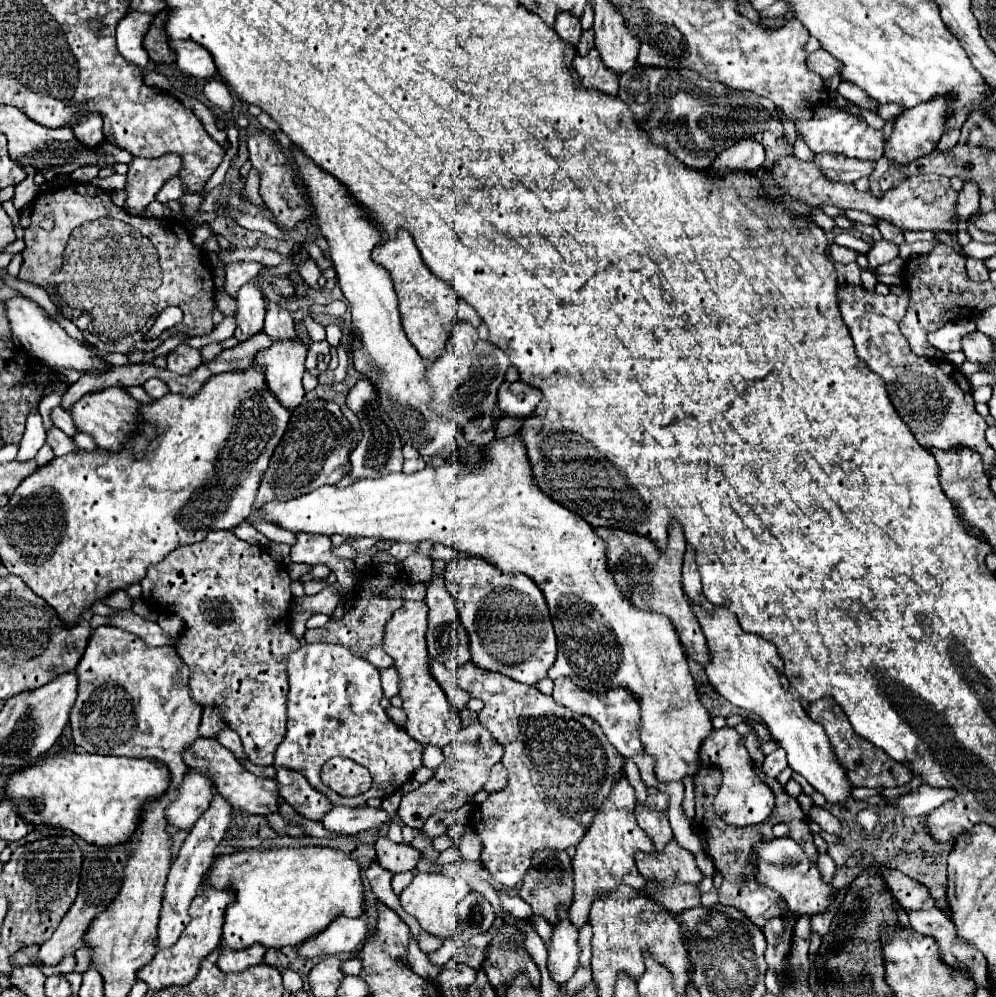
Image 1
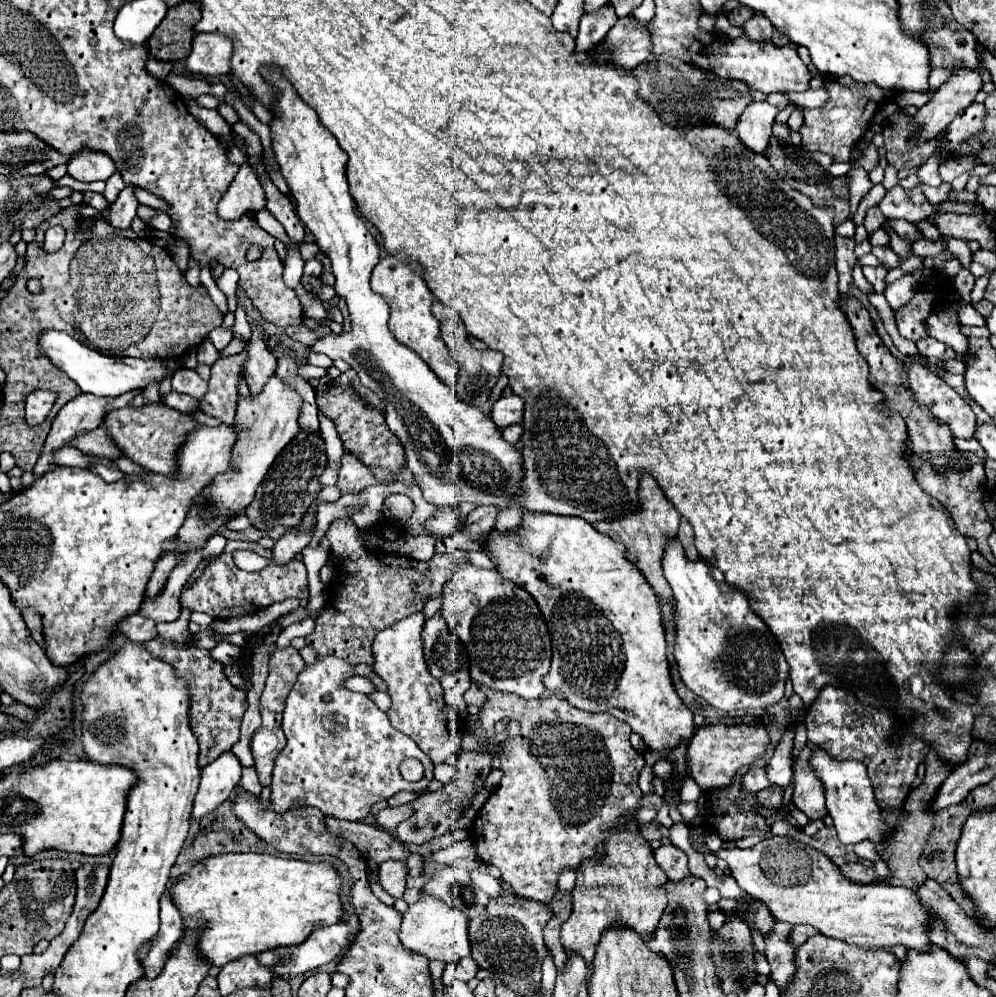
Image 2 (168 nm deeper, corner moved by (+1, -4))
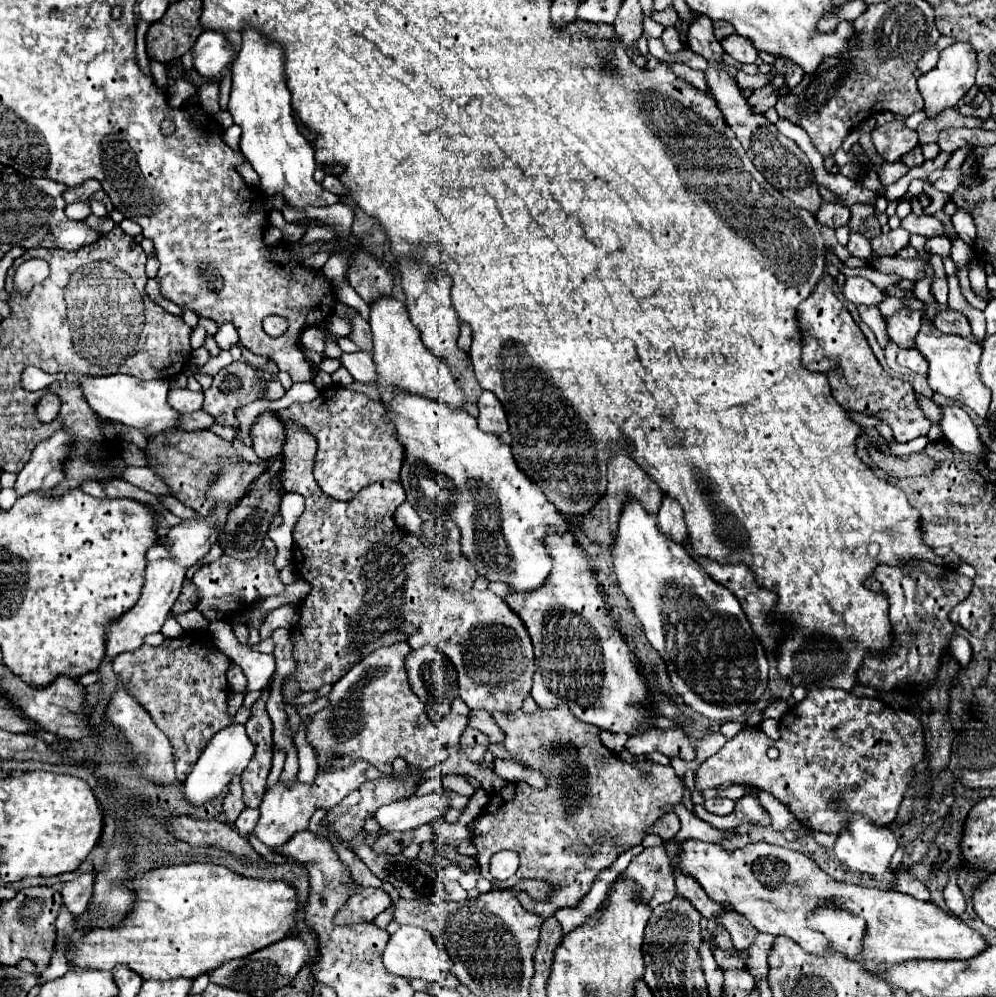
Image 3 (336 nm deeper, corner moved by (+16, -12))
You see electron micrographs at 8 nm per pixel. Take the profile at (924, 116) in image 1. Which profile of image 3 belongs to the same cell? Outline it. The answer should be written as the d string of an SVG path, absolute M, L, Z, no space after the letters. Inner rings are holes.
M956 43L952 47L946 47L940 53L938 65L932 71L922 73L918 77L918 89L920 89L920 95L924 97L924 111L928 119L938 117L948 107L956 107L956 103L974 85L974 75L976 75L976 53L972 51L972 47L968 43Z

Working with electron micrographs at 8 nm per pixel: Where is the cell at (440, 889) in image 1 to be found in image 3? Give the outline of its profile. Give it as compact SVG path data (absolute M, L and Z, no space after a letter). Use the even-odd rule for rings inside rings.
M402 925L396 933L390 935L390 941L384 949L384 965L390 973L402 975L406 979L438 981L440 975L452 969L452 959L448 957L448 951L444 947L436 945L434 937L426 929L420 929L414 925Z

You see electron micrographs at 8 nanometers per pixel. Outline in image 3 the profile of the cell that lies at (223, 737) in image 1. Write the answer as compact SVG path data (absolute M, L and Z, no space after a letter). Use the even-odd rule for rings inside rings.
M246 807L246 809L238 815L238 819L236 819L234 827L236 827L236 831L244 837L244 835L248 835L248 833L254 829L256 821L258 821L258 811L256 811L256 809L248 809L248 807Z

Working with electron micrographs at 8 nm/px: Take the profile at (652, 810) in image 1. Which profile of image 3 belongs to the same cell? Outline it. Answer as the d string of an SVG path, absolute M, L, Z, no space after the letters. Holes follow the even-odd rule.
M664 847L644 849L638 857L632 859L622 875L634 879L638 885L644 887L642 897L648 901L650 907L668 903L676 895L674 871Z

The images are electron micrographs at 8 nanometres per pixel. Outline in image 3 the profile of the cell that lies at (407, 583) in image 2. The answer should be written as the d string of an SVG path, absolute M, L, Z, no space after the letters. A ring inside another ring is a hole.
M284 421L286 441L282 447L286 463L284 489L306 497L306 509L294 527L294 567L300 567L300 577L312 585L310 595L300 605L300 621L290 631L294 641L294 657L298 667L292 677L298 679L302 691L318 691L326 683L336 683L346 671L356 665L364 655L374 649L406 641L408 635L416 633L428 599L434 589L454 589L456 585L468 585L472 589L476 569L460 553L460 529L454 523L448 541L438 547L426 547L420 539L400 529L394 523L394 511L406 501L406 493L396 481L376 481L356 493L352 501L336 501L328 497L316 483L312 469L316 457L316 439L308 429L294 421Z

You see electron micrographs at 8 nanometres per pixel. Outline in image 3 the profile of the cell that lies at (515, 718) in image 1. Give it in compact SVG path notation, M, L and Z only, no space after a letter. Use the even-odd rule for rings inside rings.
M566 703L558 705L556 709L538 709L532 715L526 715L522 709L516 713L494 711L492 719L506 733L504 747L510 759L518 761L526 769L540 771L548 781L546 789L534 789L526 781L506 781L502 789L490 795L490 801L482 815L468 823L470 841L478 851L476 861L480 865L480 873L488 881L492 881L496 889L514 889L514 885L518 885L522 879L538 879L554 887L554 893L546 901L538 901L526 891L514 891L516 899L526 911L532 911L536 915L554 915L558 907L574 907L590 891L600 871L608 869L630 847L640 845L646 837L648 827L652 827L660 817L670 813L666 809L668 805L674 807L682 803L684 785L670 765L664 767L652 761L640 761L638 765L630 765L622 761L618 755L602 745L600 729L596 725L588 725L576 719ZM502 849L516 851L520 857L518 871L506 881L494 879L488 871L490 857Z

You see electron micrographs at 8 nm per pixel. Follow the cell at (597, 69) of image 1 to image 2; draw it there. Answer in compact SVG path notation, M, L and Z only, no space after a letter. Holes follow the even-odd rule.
M621 17L607 35L607 49L599 53L599 59L611 57L615 65L635 69L651 55L651 35L645 23L635 17Z

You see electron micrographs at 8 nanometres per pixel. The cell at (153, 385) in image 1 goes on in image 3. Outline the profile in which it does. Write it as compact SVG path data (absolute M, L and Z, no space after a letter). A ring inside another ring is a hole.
M194 411L194 413L184 413L180 415L178 427L182 427L184 431L196 431L196 429L208 429L210 425L214 425L216 421L204 413L204 411Z

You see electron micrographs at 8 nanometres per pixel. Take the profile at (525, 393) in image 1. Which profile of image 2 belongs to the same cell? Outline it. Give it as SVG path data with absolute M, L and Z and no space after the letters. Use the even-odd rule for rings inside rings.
M509 387L503 389L503 395L493 403L491 419L499 427L509 427L515 423L521 423L523 417L523 399L515 395Z

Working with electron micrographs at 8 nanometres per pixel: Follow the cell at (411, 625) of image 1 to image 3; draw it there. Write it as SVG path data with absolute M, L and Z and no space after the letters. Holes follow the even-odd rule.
M400 641L400 643L388 645L388 647L380 647L374 653L370 653L368 657L364 657L362 661L358 661L334 685L332 693L328 695L332 705L328 705L320 713L312 715L312 723L308 725L310 745L314 749L316 749L316 745L320 745L320 749L340 749L342 753L348 753L348 757L364 757L388 775L392 773L392 761L396 757L404 757L418 771L426 771L434 765L440 765L442 761L446 761L448 751L436 739L438 727L436 727L436 723L430 721L424 703L412 693L412 689L408 685L408 679L404 673L404 657L408 655L408 651L410 651L410 645L406 641Z

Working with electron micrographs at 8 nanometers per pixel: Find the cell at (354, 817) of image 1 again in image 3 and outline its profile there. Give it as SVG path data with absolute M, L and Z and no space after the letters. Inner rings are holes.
M430 793L424 797L408 797L382 805L374 819L386 831L408 831L424 823L436 821L448 809L448 799L440 793Z

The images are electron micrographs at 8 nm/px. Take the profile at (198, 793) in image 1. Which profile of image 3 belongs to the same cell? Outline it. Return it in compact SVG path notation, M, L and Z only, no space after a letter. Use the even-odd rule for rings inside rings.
M230 725L228 729L222 729L220 733L216 733L216 737L212 737L212 741L206 745L204 753L200 755L198 763L194 765L192 773L186 777L184 781L184 795L186 801L192 803L194 807L200 807L212 799L216 799L222 789L230 783L230 779L238 773L242 773L242 769L248 765L248 761L254 755L254 745L250 743L244 725Z

